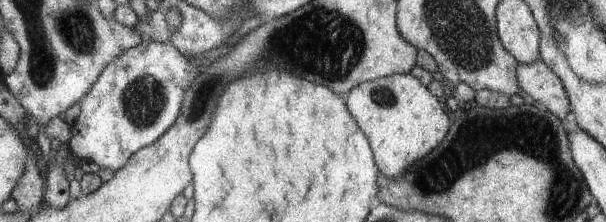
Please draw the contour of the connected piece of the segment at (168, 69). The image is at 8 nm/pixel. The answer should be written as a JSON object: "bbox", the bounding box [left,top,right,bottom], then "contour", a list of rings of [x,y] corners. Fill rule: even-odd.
{"bbox":[69,41,198,171],"contour":[[[169,41],[139,42],[115,57],[95,80],[95,86],[80,103],[80,114],[71,126],[69,145],[72,154],[82,161],[91,161],[112,171],[121,168],[139,149],[154,143],[177,119],[182,108],[183,91],[195,80],[198,72]]]}

